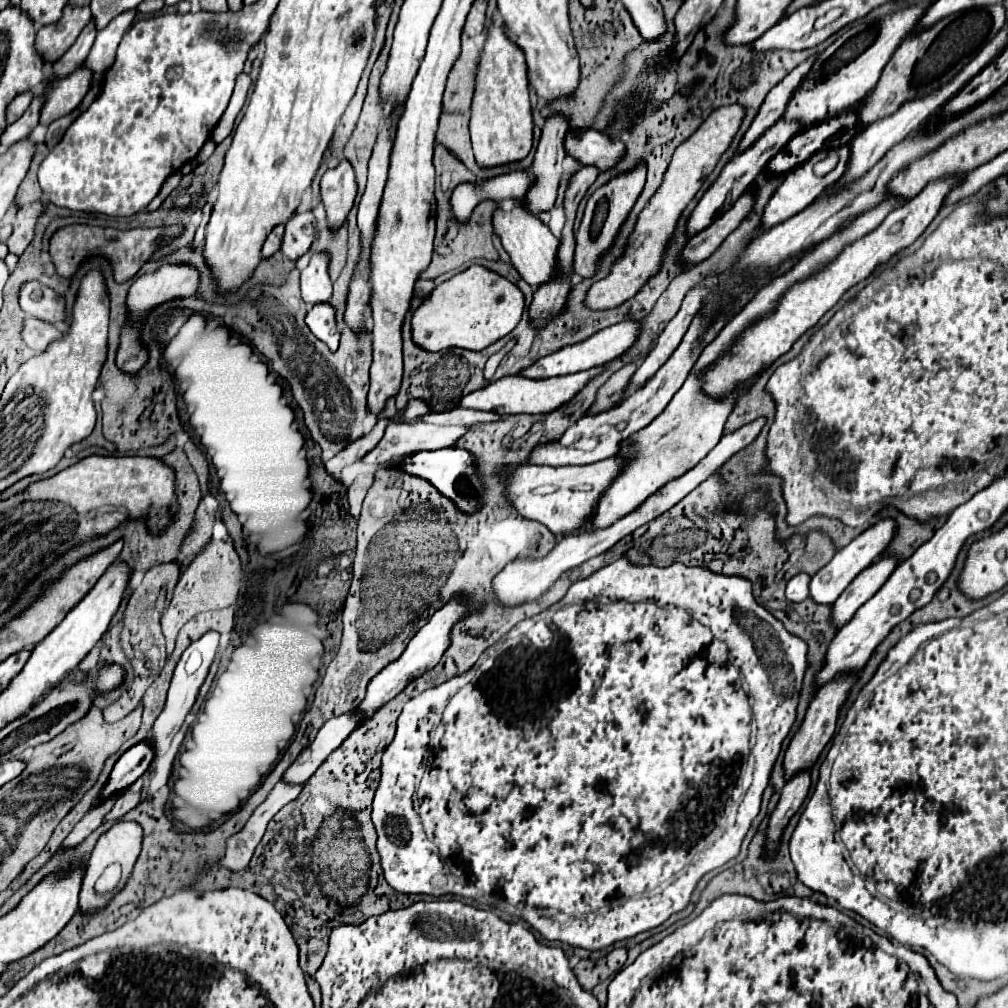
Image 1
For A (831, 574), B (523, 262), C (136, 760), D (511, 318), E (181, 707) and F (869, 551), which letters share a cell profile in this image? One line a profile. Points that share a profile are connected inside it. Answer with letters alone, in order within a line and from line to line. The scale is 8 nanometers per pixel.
A F
B
C
D
E

